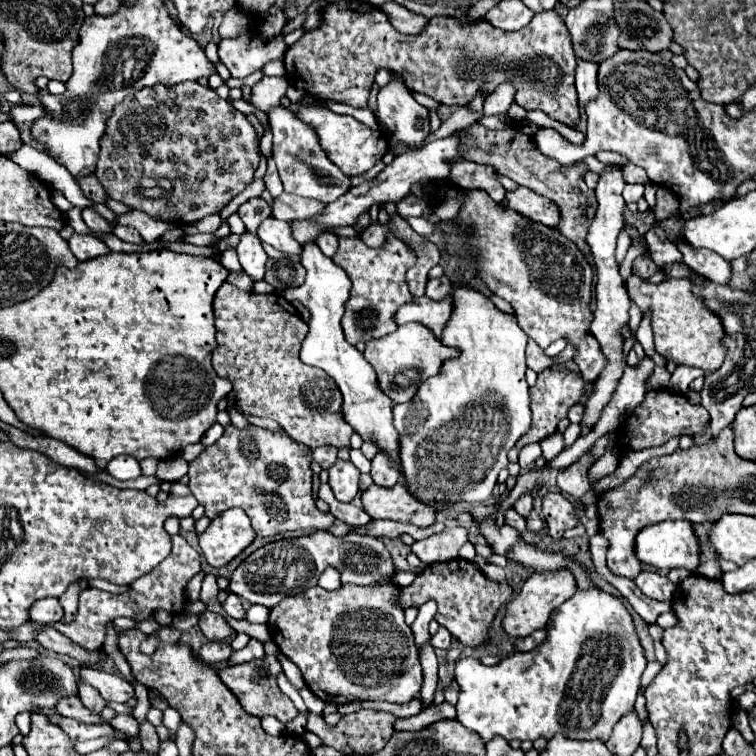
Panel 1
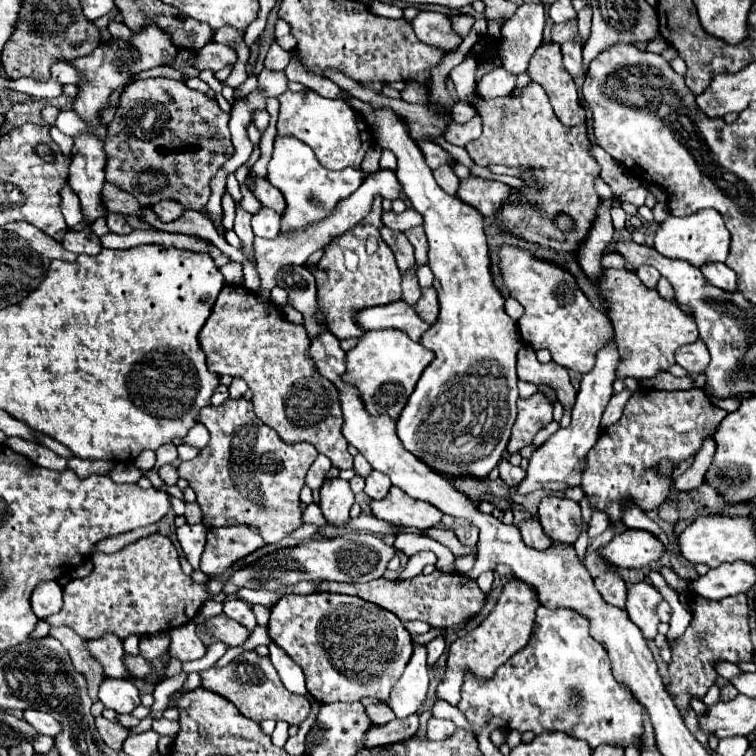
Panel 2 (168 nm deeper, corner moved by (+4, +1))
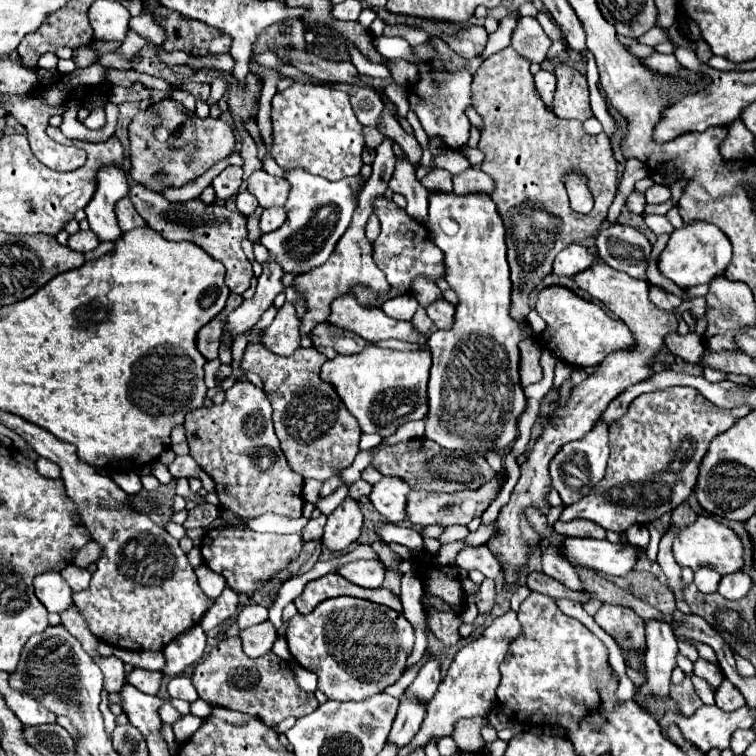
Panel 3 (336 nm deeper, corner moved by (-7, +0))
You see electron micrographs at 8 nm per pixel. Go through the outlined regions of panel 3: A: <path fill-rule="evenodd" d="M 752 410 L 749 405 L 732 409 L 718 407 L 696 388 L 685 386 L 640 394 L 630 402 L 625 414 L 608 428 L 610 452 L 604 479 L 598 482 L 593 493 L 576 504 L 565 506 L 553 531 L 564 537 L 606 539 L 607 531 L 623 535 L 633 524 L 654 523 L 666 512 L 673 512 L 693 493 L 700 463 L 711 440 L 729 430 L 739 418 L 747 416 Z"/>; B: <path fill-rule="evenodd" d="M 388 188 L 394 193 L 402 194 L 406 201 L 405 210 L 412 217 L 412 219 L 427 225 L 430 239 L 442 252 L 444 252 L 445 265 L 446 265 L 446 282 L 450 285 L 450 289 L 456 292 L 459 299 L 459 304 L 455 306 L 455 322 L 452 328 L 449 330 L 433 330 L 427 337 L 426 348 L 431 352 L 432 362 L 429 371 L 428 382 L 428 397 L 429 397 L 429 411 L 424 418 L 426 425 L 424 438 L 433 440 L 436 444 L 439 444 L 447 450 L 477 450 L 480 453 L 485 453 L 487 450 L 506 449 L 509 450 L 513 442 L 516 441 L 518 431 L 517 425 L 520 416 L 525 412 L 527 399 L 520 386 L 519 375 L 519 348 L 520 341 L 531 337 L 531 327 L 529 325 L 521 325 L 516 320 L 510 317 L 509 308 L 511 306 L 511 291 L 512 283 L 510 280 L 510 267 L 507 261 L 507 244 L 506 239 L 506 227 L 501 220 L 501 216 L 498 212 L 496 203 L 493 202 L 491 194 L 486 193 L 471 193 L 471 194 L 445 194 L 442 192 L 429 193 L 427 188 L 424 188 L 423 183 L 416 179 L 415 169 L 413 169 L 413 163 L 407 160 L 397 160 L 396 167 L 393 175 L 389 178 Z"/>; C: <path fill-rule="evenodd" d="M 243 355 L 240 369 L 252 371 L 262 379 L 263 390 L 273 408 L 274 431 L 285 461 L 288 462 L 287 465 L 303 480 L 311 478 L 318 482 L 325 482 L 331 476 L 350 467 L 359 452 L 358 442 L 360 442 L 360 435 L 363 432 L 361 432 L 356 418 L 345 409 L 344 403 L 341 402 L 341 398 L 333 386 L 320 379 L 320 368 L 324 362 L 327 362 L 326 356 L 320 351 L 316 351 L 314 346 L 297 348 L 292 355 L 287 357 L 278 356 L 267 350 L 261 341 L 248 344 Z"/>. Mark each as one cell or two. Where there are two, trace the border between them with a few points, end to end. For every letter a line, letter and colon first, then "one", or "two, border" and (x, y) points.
A: two, border (558, 521), (574, 518), (589, 519), (606, 531)
B: two, border (429, 193), (428, 209), (427, 224)
C: one

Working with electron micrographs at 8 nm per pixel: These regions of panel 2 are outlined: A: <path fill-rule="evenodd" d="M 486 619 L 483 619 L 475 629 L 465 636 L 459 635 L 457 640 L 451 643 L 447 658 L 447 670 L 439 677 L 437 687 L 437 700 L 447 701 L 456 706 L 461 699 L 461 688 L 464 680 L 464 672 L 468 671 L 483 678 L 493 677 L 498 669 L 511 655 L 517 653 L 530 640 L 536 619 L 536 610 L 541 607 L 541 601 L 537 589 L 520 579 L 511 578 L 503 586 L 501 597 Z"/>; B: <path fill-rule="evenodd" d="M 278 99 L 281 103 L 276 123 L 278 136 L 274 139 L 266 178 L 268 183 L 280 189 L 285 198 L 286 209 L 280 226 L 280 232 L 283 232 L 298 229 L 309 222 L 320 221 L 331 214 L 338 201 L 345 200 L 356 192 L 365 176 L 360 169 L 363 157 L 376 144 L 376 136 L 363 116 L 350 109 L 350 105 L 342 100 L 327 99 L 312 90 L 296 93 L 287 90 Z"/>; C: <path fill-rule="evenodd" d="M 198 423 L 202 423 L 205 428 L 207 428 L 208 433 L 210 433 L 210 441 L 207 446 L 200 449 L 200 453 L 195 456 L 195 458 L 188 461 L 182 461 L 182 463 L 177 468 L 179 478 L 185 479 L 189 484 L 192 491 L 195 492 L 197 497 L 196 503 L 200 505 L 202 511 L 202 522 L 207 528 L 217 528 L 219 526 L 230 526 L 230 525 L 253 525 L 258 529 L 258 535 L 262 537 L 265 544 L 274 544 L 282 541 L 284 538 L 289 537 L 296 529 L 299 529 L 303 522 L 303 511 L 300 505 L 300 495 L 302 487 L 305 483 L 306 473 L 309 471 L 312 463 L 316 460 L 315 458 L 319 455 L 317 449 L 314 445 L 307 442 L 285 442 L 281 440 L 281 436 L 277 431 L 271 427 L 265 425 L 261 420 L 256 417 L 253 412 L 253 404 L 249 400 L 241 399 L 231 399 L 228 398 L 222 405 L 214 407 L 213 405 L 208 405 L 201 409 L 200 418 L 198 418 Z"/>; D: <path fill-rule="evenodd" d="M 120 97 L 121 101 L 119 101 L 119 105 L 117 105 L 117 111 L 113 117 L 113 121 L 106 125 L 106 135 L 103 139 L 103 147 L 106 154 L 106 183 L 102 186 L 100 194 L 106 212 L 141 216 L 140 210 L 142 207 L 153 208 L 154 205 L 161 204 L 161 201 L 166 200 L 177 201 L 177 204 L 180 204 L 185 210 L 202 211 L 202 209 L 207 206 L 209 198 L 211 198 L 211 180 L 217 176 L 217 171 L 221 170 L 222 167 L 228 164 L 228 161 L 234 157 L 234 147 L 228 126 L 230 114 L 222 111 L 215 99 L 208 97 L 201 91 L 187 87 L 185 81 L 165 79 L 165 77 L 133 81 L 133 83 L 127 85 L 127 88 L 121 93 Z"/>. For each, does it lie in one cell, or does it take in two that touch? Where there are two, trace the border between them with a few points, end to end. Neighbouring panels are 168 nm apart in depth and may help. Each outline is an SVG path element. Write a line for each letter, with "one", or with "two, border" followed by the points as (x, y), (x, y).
A: one
B: two, border (278, 136), (293, 134), (312, 150), (325, 167), (334, 170), (345, 167), (360, 169)
C: one
D: two, border (106, 182), (128, 192), (142, 206)

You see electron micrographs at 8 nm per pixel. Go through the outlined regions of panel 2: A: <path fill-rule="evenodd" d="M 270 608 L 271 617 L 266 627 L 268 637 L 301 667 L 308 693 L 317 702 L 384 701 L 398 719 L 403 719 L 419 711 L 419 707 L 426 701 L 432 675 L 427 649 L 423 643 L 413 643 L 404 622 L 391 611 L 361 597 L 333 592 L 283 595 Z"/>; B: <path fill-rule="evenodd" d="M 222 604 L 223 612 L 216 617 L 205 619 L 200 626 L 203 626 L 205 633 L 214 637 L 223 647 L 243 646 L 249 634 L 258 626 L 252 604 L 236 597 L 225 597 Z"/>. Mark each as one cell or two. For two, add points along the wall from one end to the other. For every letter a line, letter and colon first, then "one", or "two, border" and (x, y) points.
A: two, border (414, 643), (406, 667), (385, 701)
B: two, border (222, 613), (224, 612), (236, 620), (250, 633)

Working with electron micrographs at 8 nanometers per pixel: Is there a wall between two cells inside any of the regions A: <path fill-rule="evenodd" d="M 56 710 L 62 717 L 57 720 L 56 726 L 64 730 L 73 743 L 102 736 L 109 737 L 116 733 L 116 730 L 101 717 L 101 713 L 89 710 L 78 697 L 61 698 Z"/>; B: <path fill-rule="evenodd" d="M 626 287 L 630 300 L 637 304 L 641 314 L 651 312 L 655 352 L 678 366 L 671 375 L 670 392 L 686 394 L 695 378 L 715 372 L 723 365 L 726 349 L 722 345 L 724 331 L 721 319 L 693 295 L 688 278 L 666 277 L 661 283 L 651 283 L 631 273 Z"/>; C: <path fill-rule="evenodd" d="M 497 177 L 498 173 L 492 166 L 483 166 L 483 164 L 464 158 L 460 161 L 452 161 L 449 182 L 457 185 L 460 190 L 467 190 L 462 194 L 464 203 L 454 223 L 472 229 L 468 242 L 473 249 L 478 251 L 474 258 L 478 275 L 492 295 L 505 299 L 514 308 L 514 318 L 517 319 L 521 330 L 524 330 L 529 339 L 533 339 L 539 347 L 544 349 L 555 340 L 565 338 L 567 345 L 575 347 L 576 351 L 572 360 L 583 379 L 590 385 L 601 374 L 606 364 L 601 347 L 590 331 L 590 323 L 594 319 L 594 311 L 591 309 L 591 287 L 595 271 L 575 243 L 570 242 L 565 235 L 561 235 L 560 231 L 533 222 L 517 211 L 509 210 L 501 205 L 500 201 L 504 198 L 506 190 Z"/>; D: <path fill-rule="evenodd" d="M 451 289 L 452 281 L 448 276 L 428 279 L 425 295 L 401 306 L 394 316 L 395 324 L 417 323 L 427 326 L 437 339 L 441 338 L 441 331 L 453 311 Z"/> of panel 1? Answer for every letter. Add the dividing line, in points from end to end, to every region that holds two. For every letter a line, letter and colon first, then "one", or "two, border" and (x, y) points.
A: two, border (62, 717), (70, 717), (90, 724), (105, 723)
B: two, border (678, 366), (680, 364), (695, 366), (707, 373)
C: two, border (467, 191), (480, 188), (492, 199), (499, 202)
D: two, border (423, 295), (427, 295), (433, 300), (440, 300), (450, 295)

